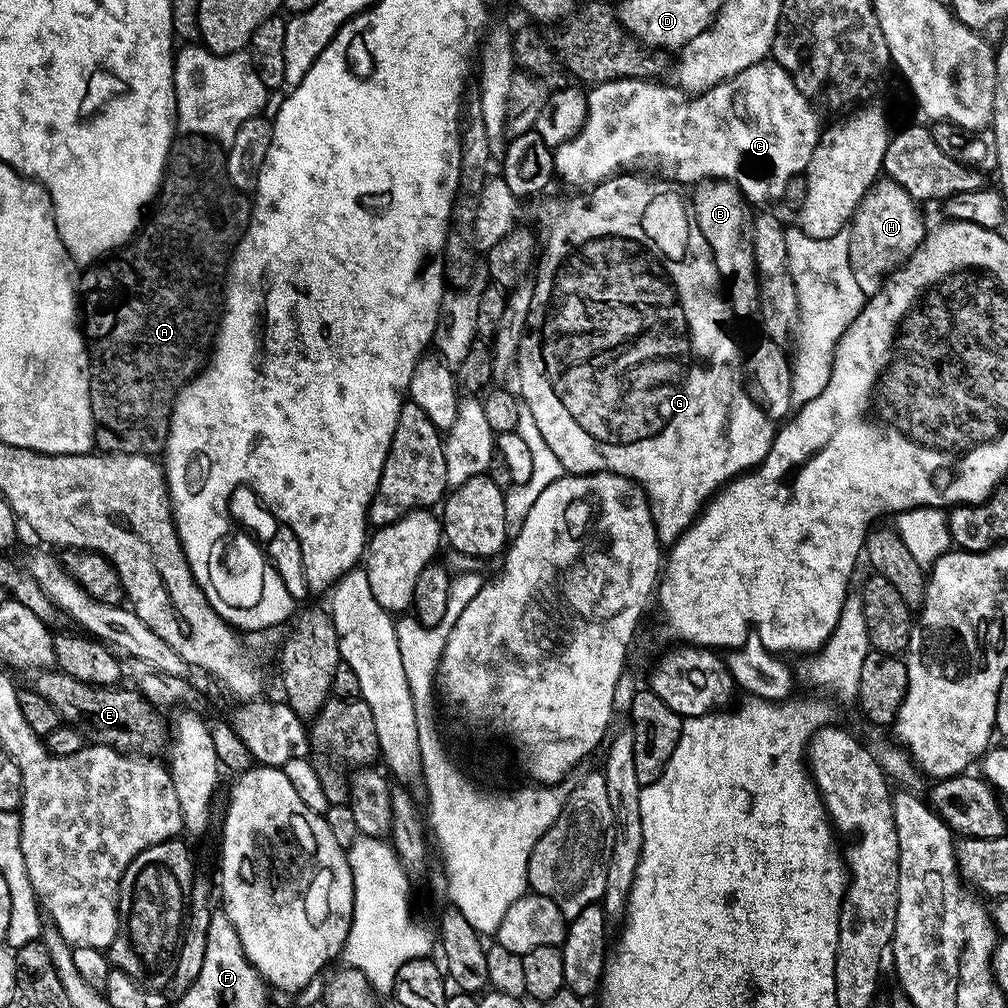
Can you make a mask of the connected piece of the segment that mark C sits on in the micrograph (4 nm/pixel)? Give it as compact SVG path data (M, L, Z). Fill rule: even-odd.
M769 58L760 61L758 64L751 64L746 70L739 72L737 76L732 76L728 80L723 80L718 86L703 89L699 94L693 95L696 96L693 100L683 100L680 97L683 96L681 89L675 86L669 86L667 83L665 83L666 85L656 83L660 82L649 82L647 79L637 78L635 80L607 80L604 84L595 85L587 93L588 113L584 119L584 125L580 127L580 132L572 140L567 140L565 144L554 150L556 157L555 175L559 179L561 176L568 184L577 184L580 190L601 184L603 180L608 180L625 170L635 170L640 174L655 174L664 177L665 180L674 180L681 186L695 186L701 180L713 178L730 180L739 182L739 190L746 197L749 205L764 204L760 206L768 206L771 205L768 204L771 200L779 201L783 197L784 187L790 178L801 175L805 171L807 163L810 162L810 156L814 153L815 144L818 142L822 131L820 116L812 109L815 108L813 101L800 93L792 75L781 64L777 64L775 60Z

